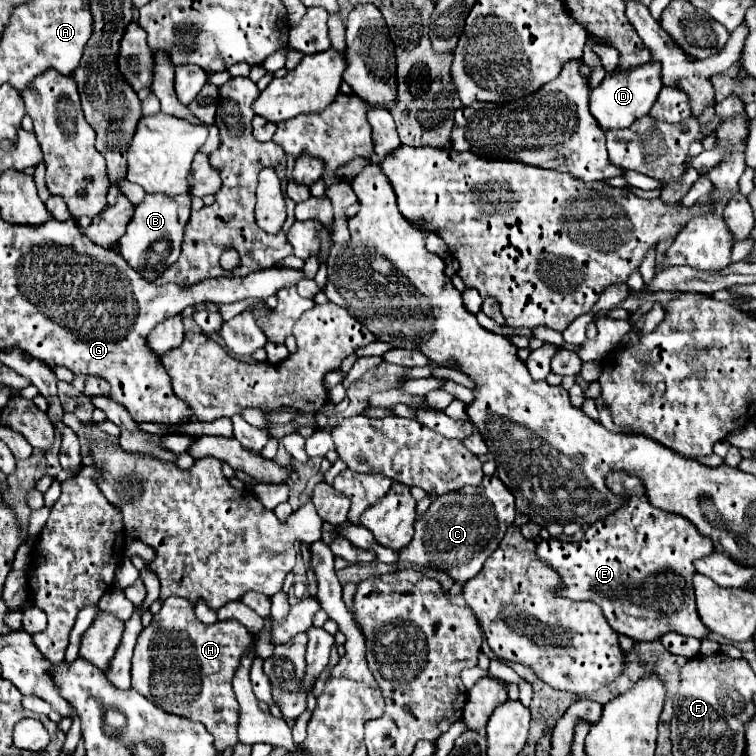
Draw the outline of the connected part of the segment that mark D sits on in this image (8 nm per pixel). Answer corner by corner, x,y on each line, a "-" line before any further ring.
648,62
646,66
636,66
628,74
606,74
604,82
590,92
590,114
596,118
600,128
604,130
624,130
634,120
646,116
654,98
662,90
662,78
658,70
658,62

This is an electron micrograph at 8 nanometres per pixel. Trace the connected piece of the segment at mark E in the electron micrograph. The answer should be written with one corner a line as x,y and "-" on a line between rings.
608,474
606,485
615,494
624,494
628,497
628,504
622,506
622,510
616,510
616,514
610,514
600,522
588,526
580,542
566,544
554,538
540,540
536,548
538,558
546,560
560,574
564,582
570,582
570,588
574,590
564,588
562,590
564,596
574,600
596,602
602,608
614,632
636,638
636,642
654,640
666,632
680,632
684,636
694,636
702,640
708,630
702,626
698,612
694,610
692,576
696,570
692,562
714,550
710,538
698,534
698,530
694,530
694,524
690,524
690,520
650,506
639,478
628,474

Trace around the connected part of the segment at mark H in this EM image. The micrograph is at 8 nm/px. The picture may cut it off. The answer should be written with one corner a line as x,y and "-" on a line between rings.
170,596
164,600
162,610
152,618
150,626
146,626
138,636
132,656
132,688
140,692
144,698
148,698
154,706
162,708
164,712
202,722
214,736
216,750
224,752
226,748
234,748
238,744
236,732
238,732
240,706
232,690
232,680
244,652
250,650
252,642
254,642
252,632
248,632
248,628
238,620
226,620
206,626
196,618
192,602
180,596

